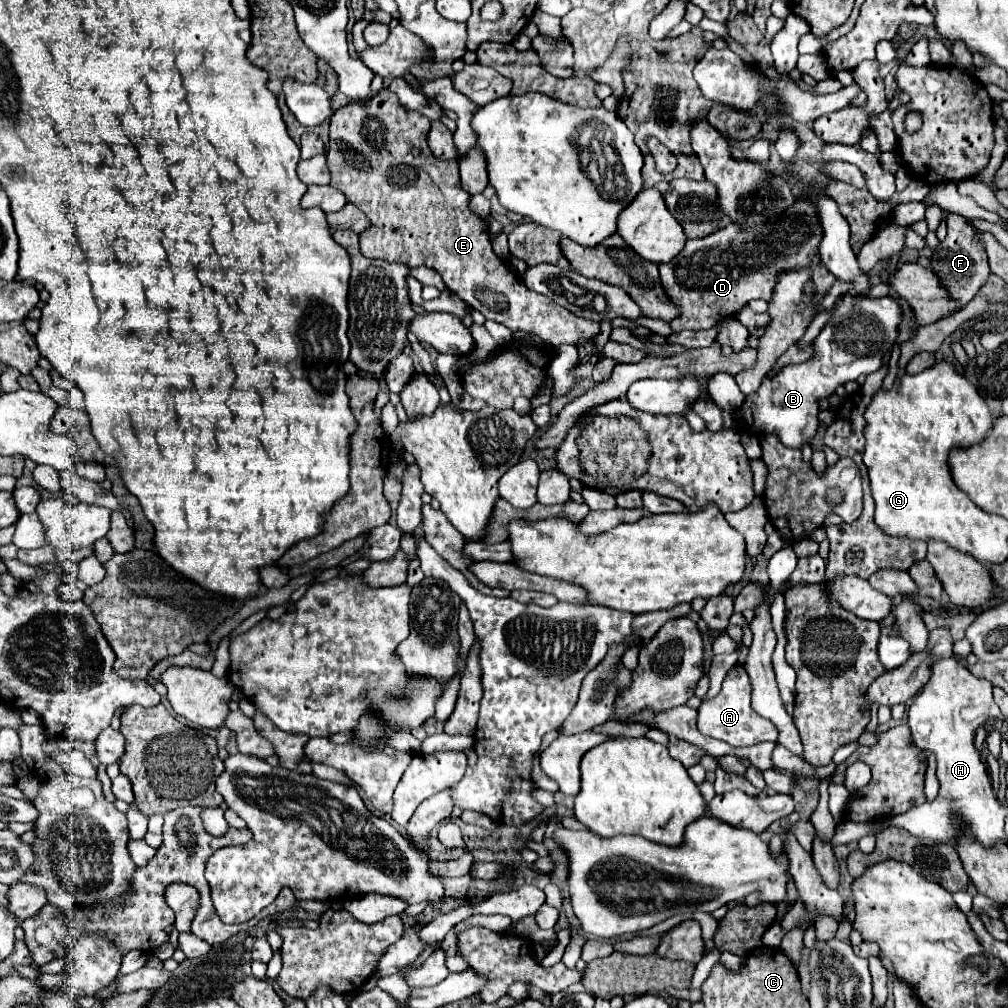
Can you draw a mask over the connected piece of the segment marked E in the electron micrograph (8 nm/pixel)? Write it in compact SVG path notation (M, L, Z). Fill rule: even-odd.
M386 88L374 94L368 102L348 102L330 118L330 142L328 142L328 168L332 172L332 186L344 192L346 200L358 206L370 220L370 228L360 232L360 250L366 258L382 258L388 262L400 262L410 268L428 266L440 272L446 288L462 298L468 306L478 310L488 320L496 320L512 332L534 334L540 340L560 346L576 344L578 338L594 338L600 332L600 324L580 318L570 310L558 306L550 298L528 290L506 268L506 262L492 252L488 224L470 212L470 194L460 186L460 172L456 160L436 160L426 144L430 120L400 104L398 96Z

